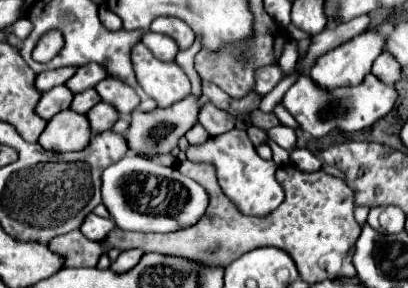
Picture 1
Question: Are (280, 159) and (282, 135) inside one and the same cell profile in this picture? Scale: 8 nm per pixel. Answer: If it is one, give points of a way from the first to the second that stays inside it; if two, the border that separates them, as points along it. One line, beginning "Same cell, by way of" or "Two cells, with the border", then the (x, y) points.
Two cells, with the border (268, 138), (276, 142), (282, 148), (290, 151)

